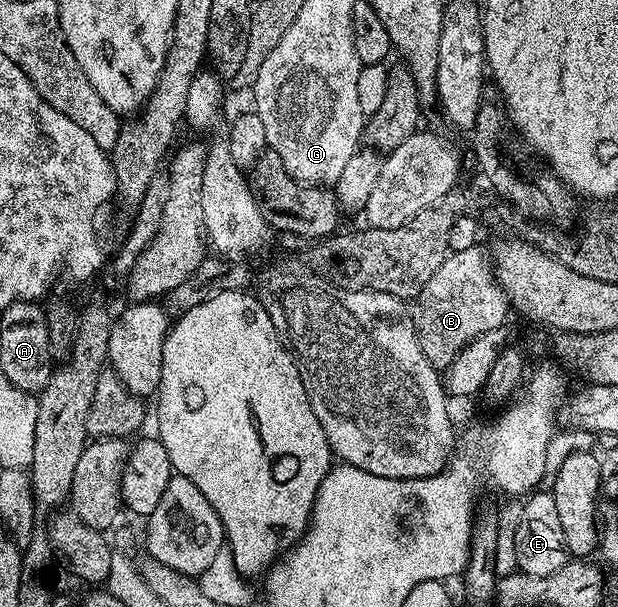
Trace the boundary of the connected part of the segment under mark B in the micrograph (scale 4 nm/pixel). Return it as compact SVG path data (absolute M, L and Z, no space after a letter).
M475 245L463 248L463 252L449 253L415 300L417 314L415 310L412 320L419 348L423 348L423 356L438 368L448 368L467 343L487 332L502 329L506 325L505 317L511 314L507 296L493 274L490 255L481 249Z

